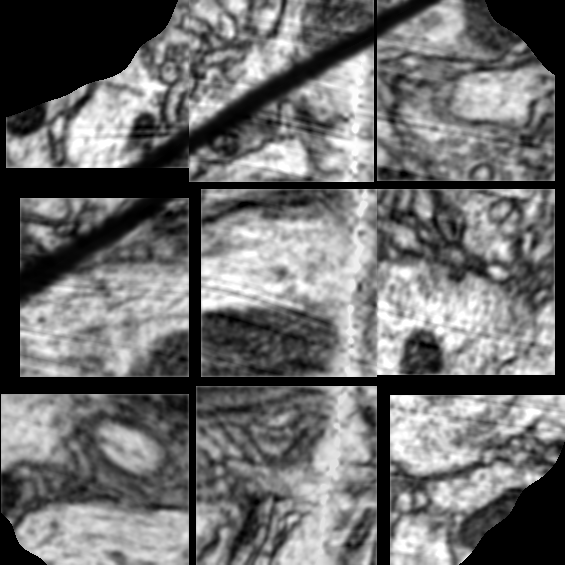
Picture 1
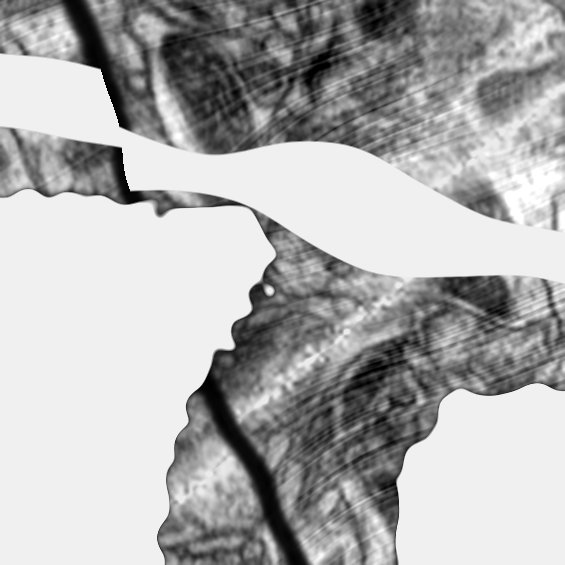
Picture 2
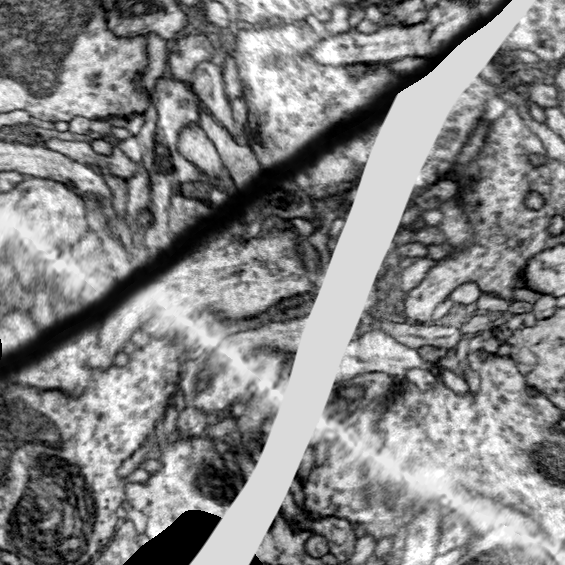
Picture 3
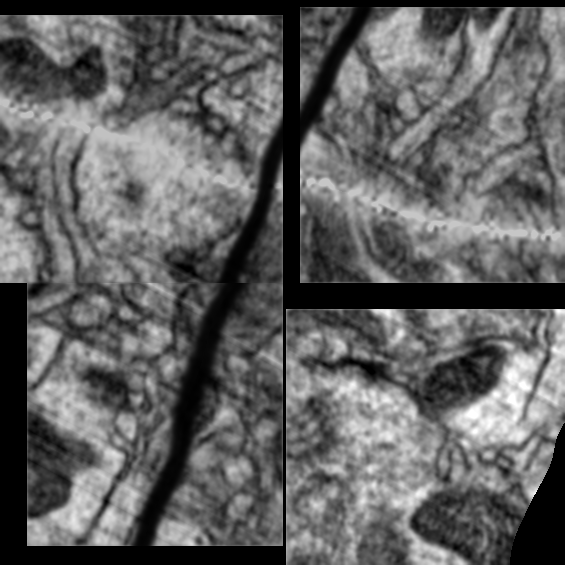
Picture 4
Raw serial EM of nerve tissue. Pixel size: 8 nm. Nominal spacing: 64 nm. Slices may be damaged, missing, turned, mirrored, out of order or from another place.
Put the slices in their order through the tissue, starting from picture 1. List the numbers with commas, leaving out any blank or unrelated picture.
1, 3, 4, 2

